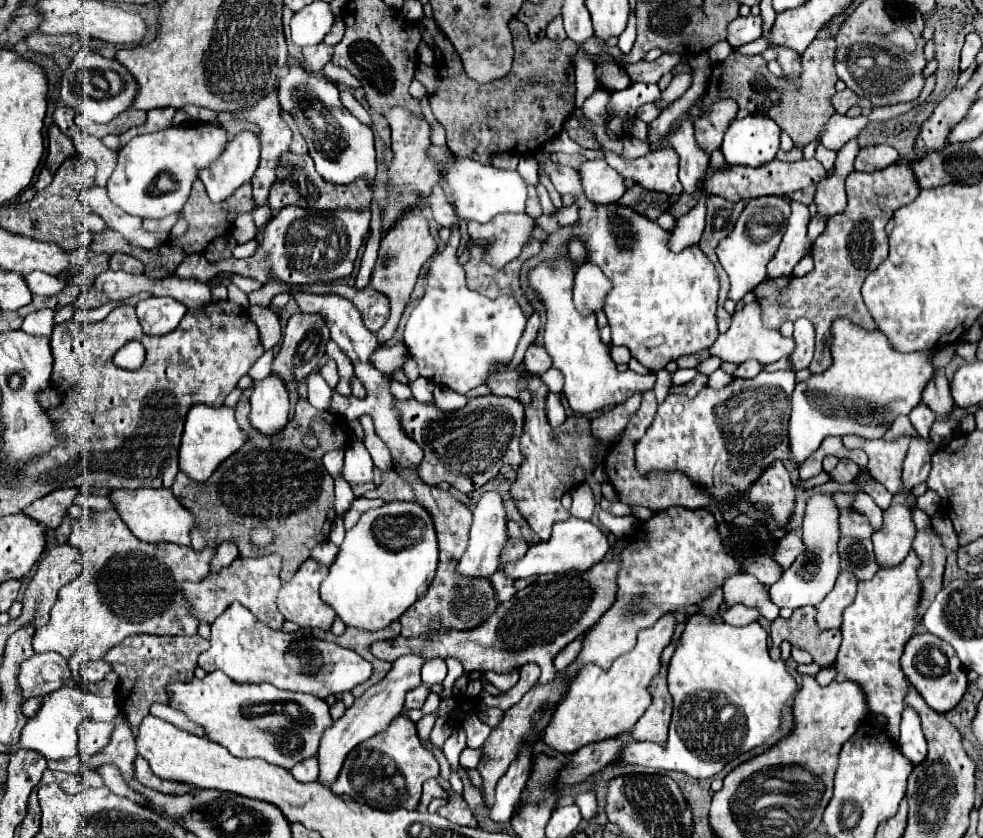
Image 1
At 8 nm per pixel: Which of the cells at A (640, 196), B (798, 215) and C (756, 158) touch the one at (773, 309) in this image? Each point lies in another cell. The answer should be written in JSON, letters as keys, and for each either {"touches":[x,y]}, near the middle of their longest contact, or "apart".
{"A":"apart","B":{"touches":[779,276]},"C":"apart"}

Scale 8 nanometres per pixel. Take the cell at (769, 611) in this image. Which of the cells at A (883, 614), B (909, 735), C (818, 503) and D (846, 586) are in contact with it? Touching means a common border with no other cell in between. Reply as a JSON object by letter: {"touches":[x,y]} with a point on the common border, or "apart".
{"A":"apart","B":"apart","C":{"touches":[773,602]},"D":"apart"}

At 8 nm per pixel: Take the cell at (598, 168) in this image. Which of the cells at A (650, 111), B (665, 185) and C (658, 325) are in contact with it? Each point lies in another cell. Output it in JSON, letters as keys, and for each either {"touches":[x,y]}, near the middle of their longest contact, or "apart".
{"A":"apart","B":{"touches":[614,168]},"C":{"touches":[588,197]}}

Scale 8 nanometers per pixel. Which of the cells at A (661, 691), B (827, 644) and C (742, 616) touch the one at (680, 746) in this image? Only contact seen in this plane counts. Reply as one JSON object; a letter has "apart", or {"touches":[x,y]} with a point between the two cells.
{"A":{"touches":[672,701]},"B":{"touches":[773,659]},"C":{"touches":[738,626]}}

